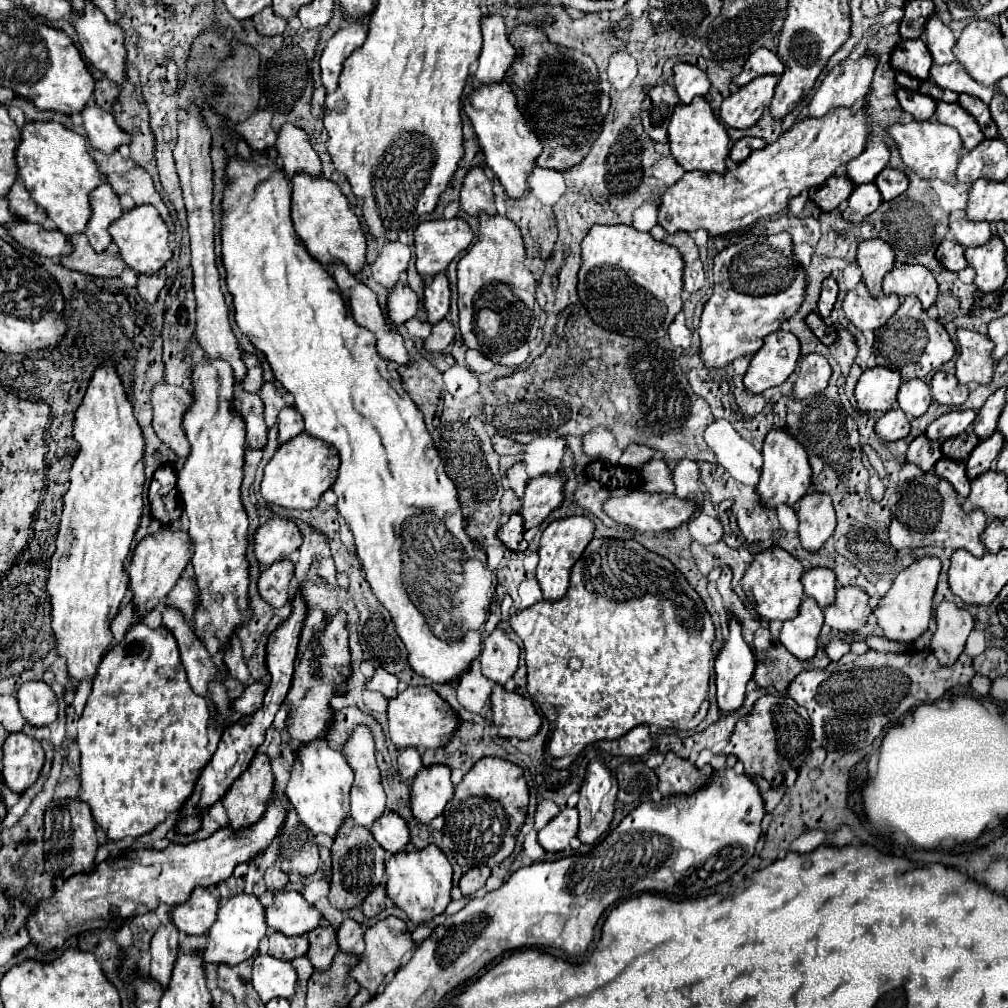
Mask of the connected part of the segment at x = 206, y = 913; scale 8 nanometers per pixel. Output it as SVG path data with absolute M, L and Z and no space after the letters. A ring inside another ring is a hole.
M197 888L193 890L191 898L171 910L171 918L175 926L179 926L185 934L207 934L207 930L217 920L219 900L211 888Z

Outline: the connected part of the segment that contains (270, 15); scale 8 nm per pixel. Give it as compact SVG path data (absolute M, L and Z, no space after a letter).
M267 6L265 10L261 10L259 14L253 16L253 24L255 24L259 34L263 34L263 36L275 36L275 34L283 34L287 20L277 16L273 12L273 8Z

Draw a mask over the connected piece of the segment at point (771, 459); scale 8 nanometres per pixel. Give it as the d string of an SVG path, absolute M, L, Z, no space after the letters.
M771 430L763 442L763 472L757 484L757 492L761 496L761 504L765 508L777 508L781 504L793 508L811 486L811 468L807 462L807 454L795 438L789 438L785 430Z

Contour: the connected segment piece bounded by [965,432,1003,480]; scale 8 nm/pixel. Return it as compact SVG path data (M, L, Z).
M995 432L993 436L989 436L987 440L979 442L979 444L975 446L973 454L971 454L971 456L967 458L967 462L965 462L965 466L967 466L967 478L973 480L973 478L977 478L981 472L989 470L989 468L991 468L991 462L997 458L1001 446L1003 446L1003 438L1001 438L1001 434L997 434L997 432Z

